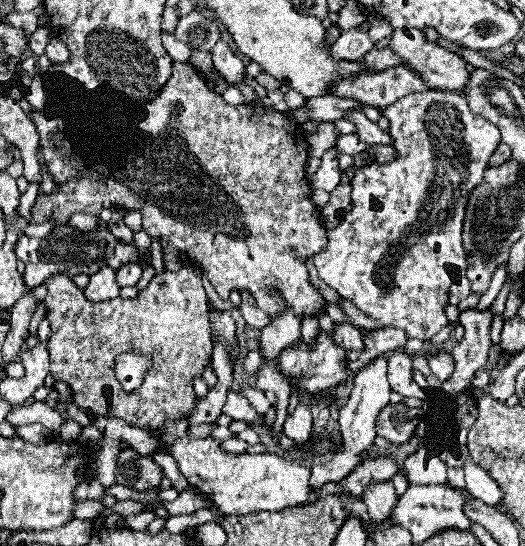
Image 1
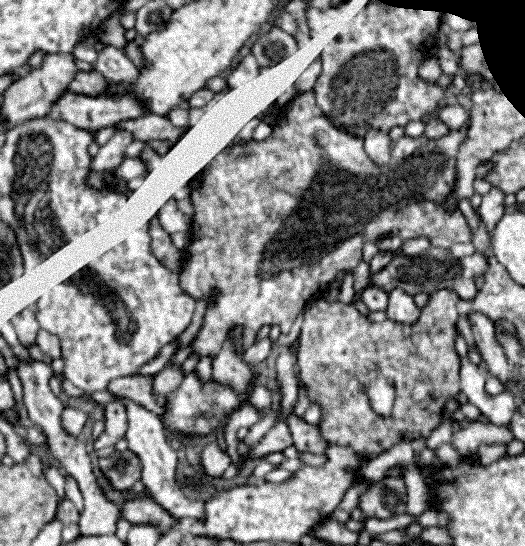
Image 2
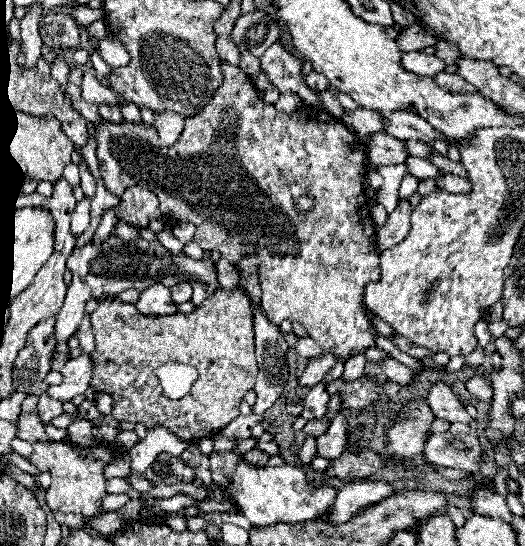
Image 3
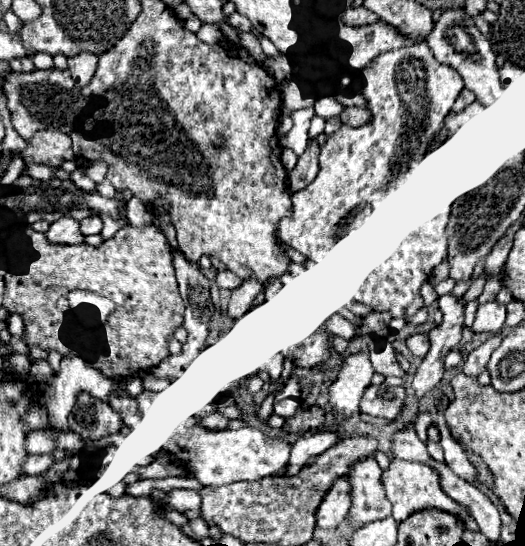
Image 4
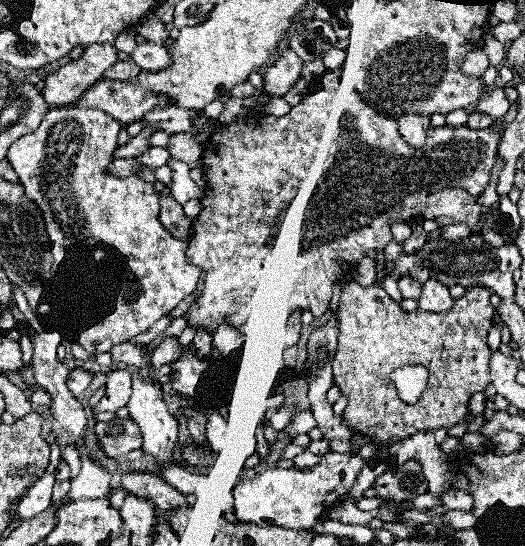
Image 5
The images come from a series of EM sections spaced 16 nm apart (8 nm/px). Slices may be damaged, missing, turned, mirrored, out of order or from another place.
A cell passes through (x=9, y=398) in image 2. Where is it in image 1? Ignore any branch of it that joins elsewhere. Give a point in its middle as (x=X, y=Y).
(x=514, y=338)

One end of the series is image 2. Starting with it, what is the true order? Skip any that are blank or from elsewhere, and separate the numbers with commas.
2, 1, 5, 4, 3

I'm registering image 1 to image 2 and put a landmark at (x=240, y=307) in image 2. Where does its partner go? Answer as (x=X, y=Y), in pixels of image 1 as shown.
(x=268, y=266)

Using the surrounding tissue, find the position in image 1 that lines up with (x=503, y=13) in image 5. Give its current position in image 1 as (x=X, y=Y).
(x=29, y=3)

